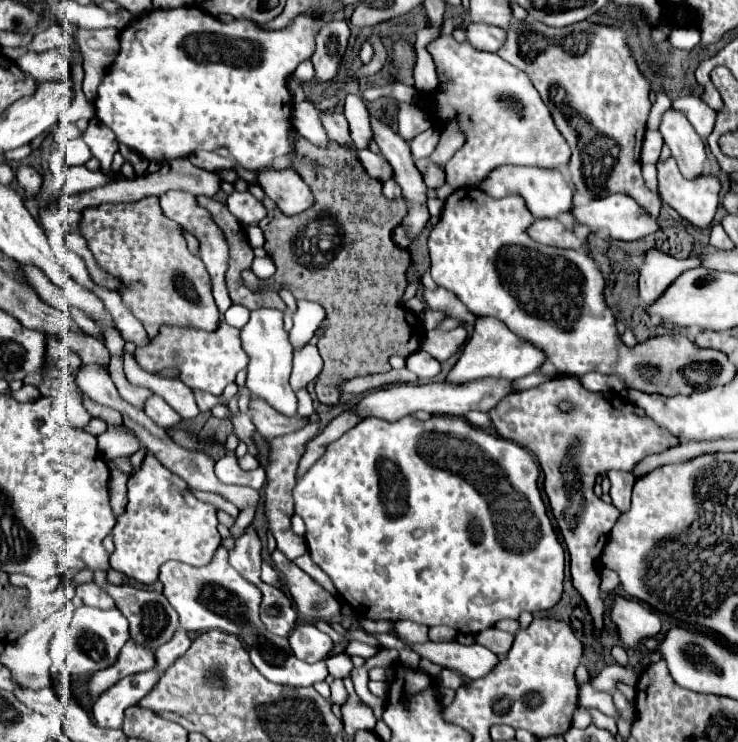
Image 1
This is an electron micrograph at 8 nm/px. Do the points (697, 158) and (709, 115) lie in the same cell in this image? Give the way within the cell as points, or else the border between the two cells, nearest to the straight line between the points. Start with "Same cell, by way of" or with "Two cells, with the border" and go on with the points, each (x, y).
Two cells, with the border (673, 107), (678, 112), (682, 112), (697, 132), (697, 135), (705, 140)

